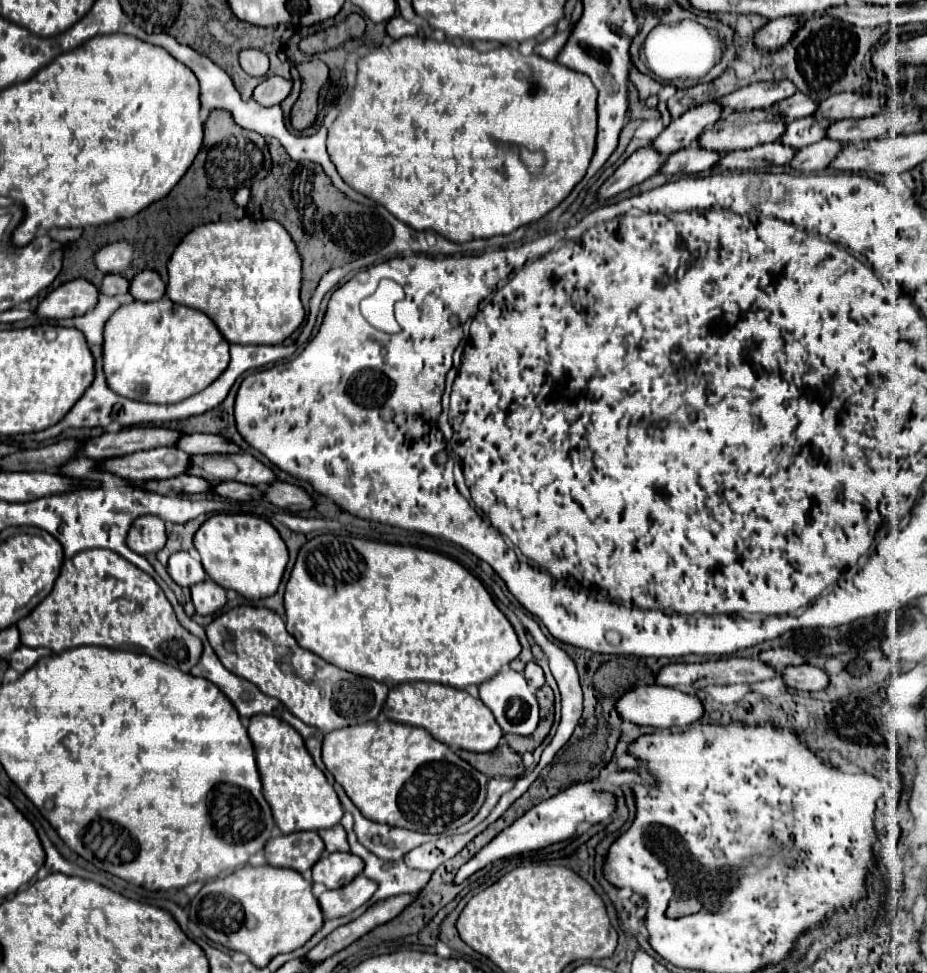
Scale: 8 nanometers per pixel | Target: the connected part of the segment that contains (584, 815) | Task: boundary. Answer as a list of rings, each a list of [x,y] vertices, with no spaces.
[[[589,781],[587,783],[575,783],[575,785],[567,787],[567,791],[561,791],[559,795],[531,807],[513,825],[503,829],[491,843],[487,843],[471,861],[467,861],[457,871],[455,883],[463,883],[467,877],[471,877],[473,873],[477,873],[479,869],[483,869],[485,865],[489,865],[497,859],[503,859],[503,857],[509,857],[509,855],[519,855],[519,853],[525,853],[525,851],[537,851],[537,849],[549,847],[553,843],[567,841],[575,835],[575,831],[581,823],[599,825],[599,823],[607,821],[613,815],[615,809],[617,809],[617,797],[613,793],[595,791]]]

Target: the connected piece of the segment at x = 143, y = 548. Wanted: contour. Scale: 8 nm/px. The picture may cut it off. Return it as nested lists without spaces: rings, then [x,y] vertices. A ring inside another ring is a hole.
[[[145,515],[135,519],[127,533],[127,545],[131,551],[147,555],[147,553],[157,553],[163,549],[167,537],[165,537],[165,525],[159,517]]]

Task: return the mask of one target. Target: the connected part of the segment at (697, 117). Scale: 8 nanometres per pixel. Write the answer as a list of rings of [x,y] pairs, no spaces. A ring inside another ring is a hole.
[[[717,101],[701,103],[689,111],[685,111],[679,119],[671,121],[669,127],[651,143],[659,153],[671,155],[679,149],[695,145],[695,139],[703,133],[703,129],[711,127],[711,123],[717,123],[725,115],[725,107]]]

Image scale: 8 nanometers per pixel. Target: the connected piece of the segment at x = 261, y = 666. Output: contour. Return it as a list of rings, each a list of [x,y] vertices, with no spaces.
[[[235,607],[207,627],[207,637],[219,661],[231,673],[255,683],[265,695],[279,699],[295,717],[325,733],[347,725],[373,721],[387,699],[387,685],[343,671],[319,655],[299,647],[287,633],[283,619],[265,607]]]

